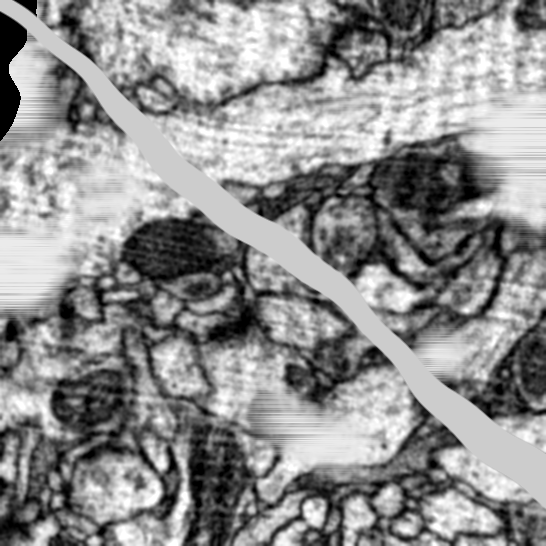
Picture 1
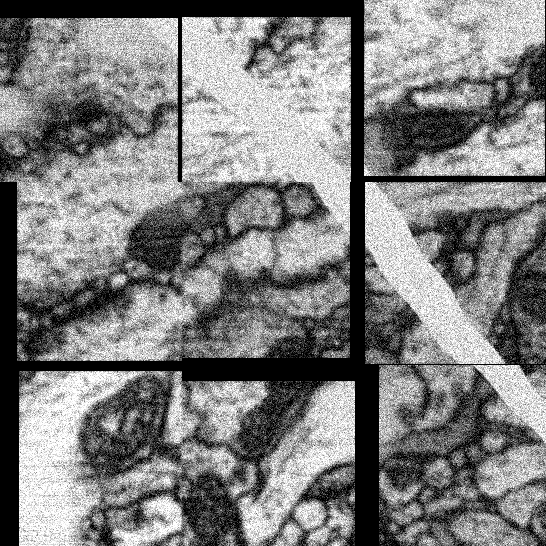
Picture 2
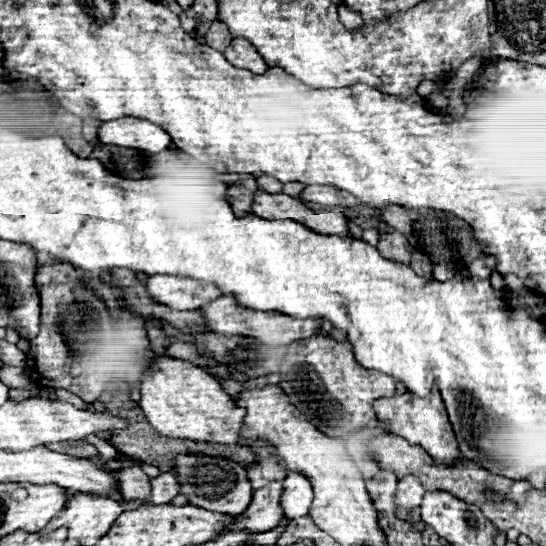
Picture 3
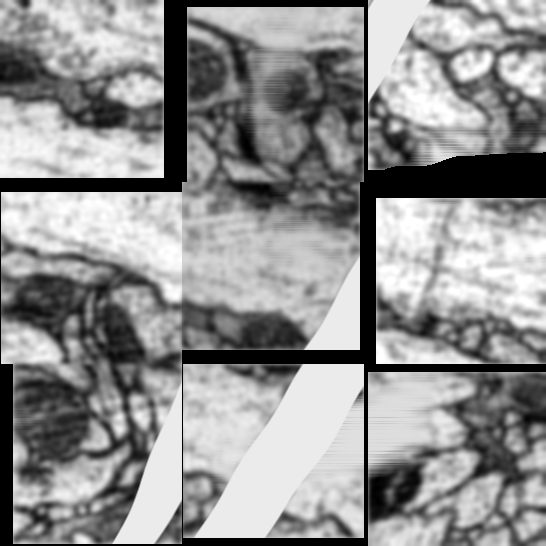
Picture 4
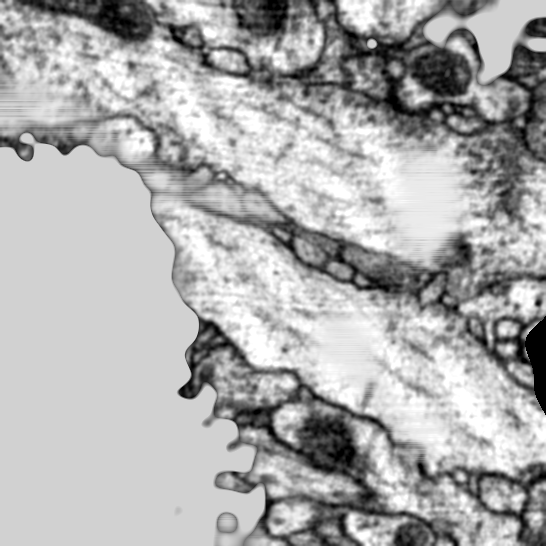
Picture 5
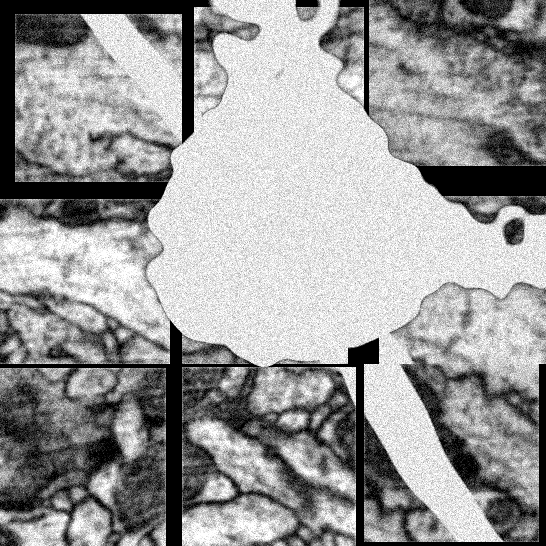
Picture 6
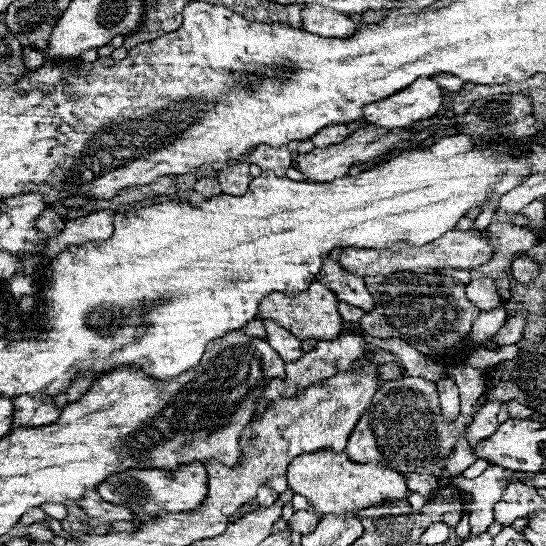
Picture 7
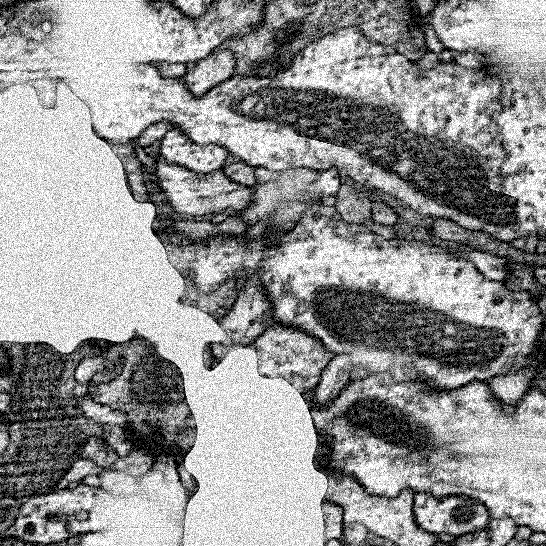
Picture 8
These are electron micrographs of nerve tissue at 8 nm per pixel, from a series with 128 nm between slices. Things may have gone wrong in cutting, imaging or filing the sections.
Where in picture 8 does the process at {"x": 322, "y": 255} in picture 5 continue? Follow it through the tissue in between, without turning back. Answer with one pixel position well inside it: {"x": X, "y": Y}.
{"x": 354, "y": 207}

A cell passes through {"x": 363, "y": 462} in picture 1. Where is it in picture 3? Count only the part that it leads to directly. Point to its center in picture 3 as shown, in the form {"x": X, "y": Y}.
{"x": 343, "y": 509}

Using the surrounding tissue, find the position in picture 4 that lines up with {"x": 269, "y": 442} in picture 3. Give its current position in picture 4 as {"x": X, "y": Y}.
{"x": 105, "y": 377}

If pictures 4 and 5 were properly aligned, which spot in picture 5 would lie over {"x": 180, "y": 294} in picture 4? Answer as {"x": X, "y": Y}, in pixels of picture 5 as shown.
{"x": 284, "y": 364}

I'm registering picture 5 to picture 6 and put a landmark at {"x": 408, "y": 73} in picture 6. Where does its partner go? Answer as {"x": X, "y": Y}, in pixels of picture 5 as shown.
{"x": 352, "y": 152}

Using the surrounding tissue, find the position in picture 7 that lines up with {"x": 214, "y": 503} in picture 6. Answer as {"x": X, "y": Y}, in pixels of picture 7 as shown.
{"x": 368, "y": 462}

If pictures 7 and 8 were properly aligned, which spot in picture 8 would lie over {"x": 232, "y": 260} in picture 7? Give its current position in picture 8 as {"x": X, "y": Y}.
{"x": 367, "y": 301}

